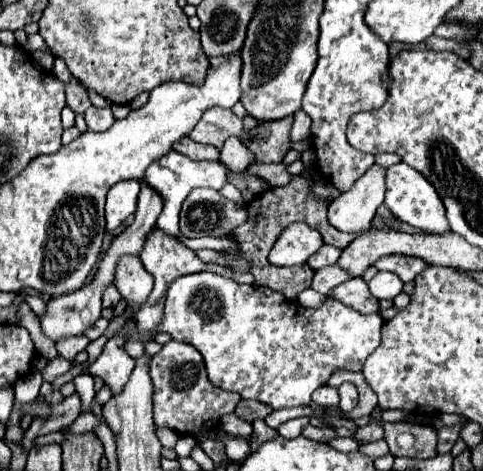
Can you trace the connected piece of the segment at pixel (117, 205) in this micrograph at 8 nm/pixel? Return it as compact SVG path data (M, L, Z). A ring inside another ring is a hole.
M123 181L113 185L113 189L107 193L107 205L105 205L107 229L119 227L129 215L135 213L139 189L141 189L139 181Z

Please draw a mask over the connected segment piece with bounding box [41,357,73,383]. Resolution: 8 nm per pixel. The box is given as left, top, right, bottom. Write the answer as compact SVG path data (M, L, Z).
M57 357L57 359L49 361L49 363L45 365L45 369L41 371L43 381L53 383L53 381L55 381L59 375L65 375L65 373L67 373L71 367L73 367L73 361L67 361L67 359L63 359L63 357Z

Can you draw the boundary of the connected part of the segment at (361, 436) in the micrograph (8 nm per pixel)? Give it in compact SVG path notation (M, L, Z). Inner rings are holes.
M369 423L369 425L365 425L365 427L359 427L359 429L357 429L355 439L357 439L359 443L371 443L371 441L379 441L379 439L383 439L383 429L381 429L381 425Z

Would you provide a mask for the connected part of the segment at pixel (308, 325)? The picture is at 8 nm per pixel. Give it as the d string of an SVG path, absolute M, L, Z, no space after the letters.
M201 271L195 275L183 275L167 289L167 301L163 321L157 333L169 333L175 341L191 343L205 359L211 383L221 389L235 391L243 399L255 399L273 409L309 405L311 393L325 385L335 369L361 371L363 361L381 343L383 319L379 313L361 315L359 311L329 297L319 309L305 309L297 301L285 301L285 297L269 287L241 285L223 275Z

